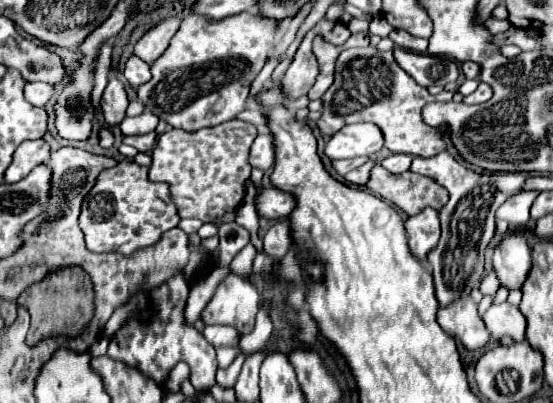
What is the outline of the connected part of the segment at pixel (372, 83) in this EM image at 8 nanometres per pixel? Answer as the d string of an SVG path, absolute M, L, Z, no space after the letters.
M373 46L367 48L347 48L339 54L335 64L335 82L323 94L323 112L317 126L323 136L333 136L339 128L353 122L373 122L381 128L385 136L385 148L391 152L411 154L411 156L435 156L445 150L441 132L431 128L421 118L421 108L429 102L447 102L455 92L443 90L431 96L427 88L415 84L399 64L395 64L393 52L381 52Z

